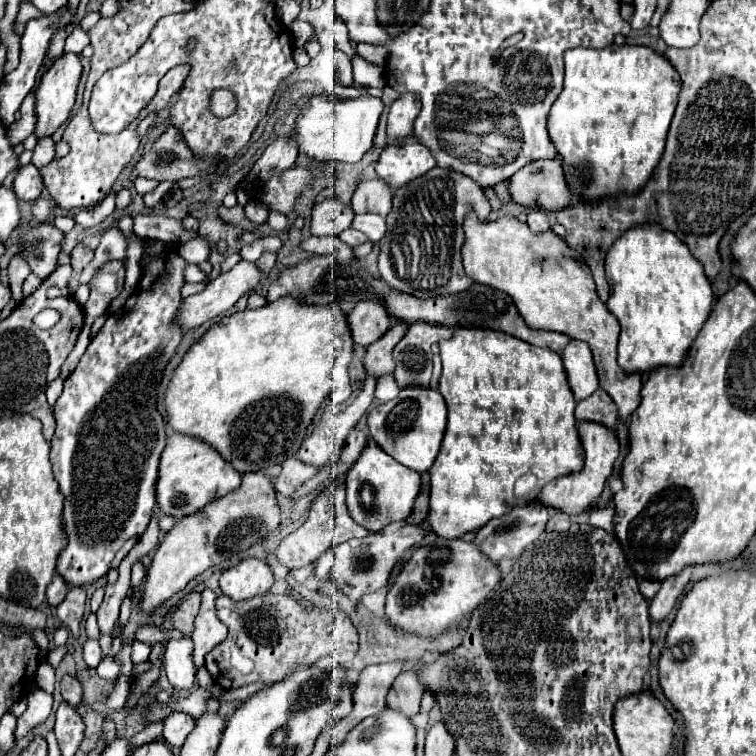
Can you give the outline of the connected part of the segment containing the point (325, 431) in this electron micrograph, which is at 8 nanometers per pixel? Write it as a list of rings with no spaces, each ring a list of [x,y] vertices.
[[[366,378],[364,380],[364,388],[362,392],[358,394],[358,398],[352,402],[352,404],[346,404],[346,406],[328,406],[326,408],[326,414],[322,418],[322,422],[314,428],[314,432],[304,440],[302,448],[298,450],[296,458],[306,462],[306,464],[312,464],[316,468],[322,468],[326,464],[336,464],[340,454],[342,454],[342,448],[344,448],[344,440],[346,436],[350,434],[350,430],[358,424],[358,420],[368,412],[368,406],[372,404],[374,400],[374,390],[376,390],[376,378]]]

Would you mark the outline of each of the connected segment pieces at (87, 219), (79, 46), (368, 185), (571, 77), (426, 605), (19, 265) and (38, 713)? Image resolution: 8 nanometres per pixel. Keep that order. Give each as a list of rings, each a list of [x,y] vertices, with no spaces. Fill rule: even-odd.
[[[110,193],[97,207],[81,210],[73,219],[84,227],[95,226],[105,220],[115,210],[115,199],[116,195]]]
[[[74,14],[72,22],[70,22],[70,34],[68,34],[68,38],[66,38],[64,52],[80,54],[86,46],[88,46],[88,34],[78,26],[78,22],[76,22],[76,14]]]
[[[364,180],[358,184],[352,196],[352,210],[356,214],[374,212],[380,216],[388,216],[392,210],[392,190],[382,180]]]
[[[628,44],[608,46],[602,50],[572,48],[566,50],[564,64],[564,90],[550,110],[548,132],[558,154],[562,156],[564,174],[574,198],[594,202],[618,192],[638,192],[650,178],[664,152],[666,134],[678,104],[678,94],[682,90],[678,70],[670,66],[664,54],[658,54],[648,46]]]
[[[436,538],[432,544],[412,550],[412,558],[404,564],[388,592],[386,618],[390,624],[406,632],[414,632],[424,638],[436,638],[450,624],[462,620],[466,614],[478,608],[486,596],[498,588],[500,582],[500,566],[490,562],[490,558],[486,558],[486,554],[482,554],[474,542]],[[432,578],[440,580],[440,588],[432,588]]]
[[[22,254],[12,256],[10,264],[8,264],[8,274],[10,274],[10,290],[12,290],[12,298],[16,302],[20,302],[22,296],[22,282],[28,278],[30,274],[30,266],[26,266],[26,260],[22,258]]]
[[[34,688],[28,694],[28,708],[26,712],[18,718],[18,728],[16,728],[16,740],[22,740],[34,726],[42,724],[52,710],[52,694],[44,692],[42,688]]]

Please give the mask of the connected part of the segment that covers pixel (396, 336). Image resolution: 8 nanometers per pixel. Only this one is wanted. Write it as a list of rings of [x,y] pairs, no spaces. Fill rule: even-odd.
[[[394,322],[392,328],[378,342],[368,346],[366,356],[364,356],[364,368],[366,368],[368,374],[384,376],[384,374],[394,372],[392,350],[402,340],[406,330],[408,330],[408,326],[402,326],[402,322]]]

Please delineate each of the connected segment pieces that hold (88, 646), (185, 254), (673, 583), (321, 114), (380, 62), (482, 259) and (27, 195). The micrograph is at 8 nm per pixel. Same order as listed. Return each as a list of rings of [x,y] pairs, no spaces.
[[[86,640],[84,644],[84,662],[90,666],[90,668],[96,668],[102,660],[102,650],[100,650],[100,644],[98,640]]]
[[[196,236],[194,240],[184,242],[178,248],[178,254],[188,262],[188,264],[202,264],[210,258],[210,242],[204,236]]]
[[[686,566],[686,570],[682,570],[680,574],[674,574],[674,578],[668,578],[666,582],[662,582],[658,594],[650,602],[652,620],[660,620],[660,618],[668,616],[668,612],[674,608],[678,596],[684,592],[686,584],[690,582],[690,574],[692,574],[692,566]]]
[[[312,96],[296,120],[298,148],[318,162],[360,162],[374,144],[382,110],[382,100],[374,96],[358,96],[352,100],[340,100],[336,96]]]
[[[358,44],[358,46],[356,46],[356,52],[358,52],[364,60],[368,60],[370,64],[376,64],[376,66],[386,66],[386,56],[388,56],[388,52],[386,52],[386,48],[382,48],[382,46]]]
[[[474,212],[464,218],[462,264],[466,276],[478,284],[510,294],[518,312],[530,328],[554,330],[570,338],[584,340],[594,356],[600,388],[604,388],[620,410],[620,420],[628,422],[640,404],[642,374],[626,372],[616,362],[616,344],[620,326],[614,314],[596,294],[596,284],[582,256],[554,232],[534,234],[516,216],[506,214],[492,222],[482,222]]]
[[[28,164],[28,166],[22,166],[16,180],[14,180],[14,192],[20,200],[36,200],[44,190],[44,182],[42,182],[42,176],[38,172],[38,168],[34,164]]]

